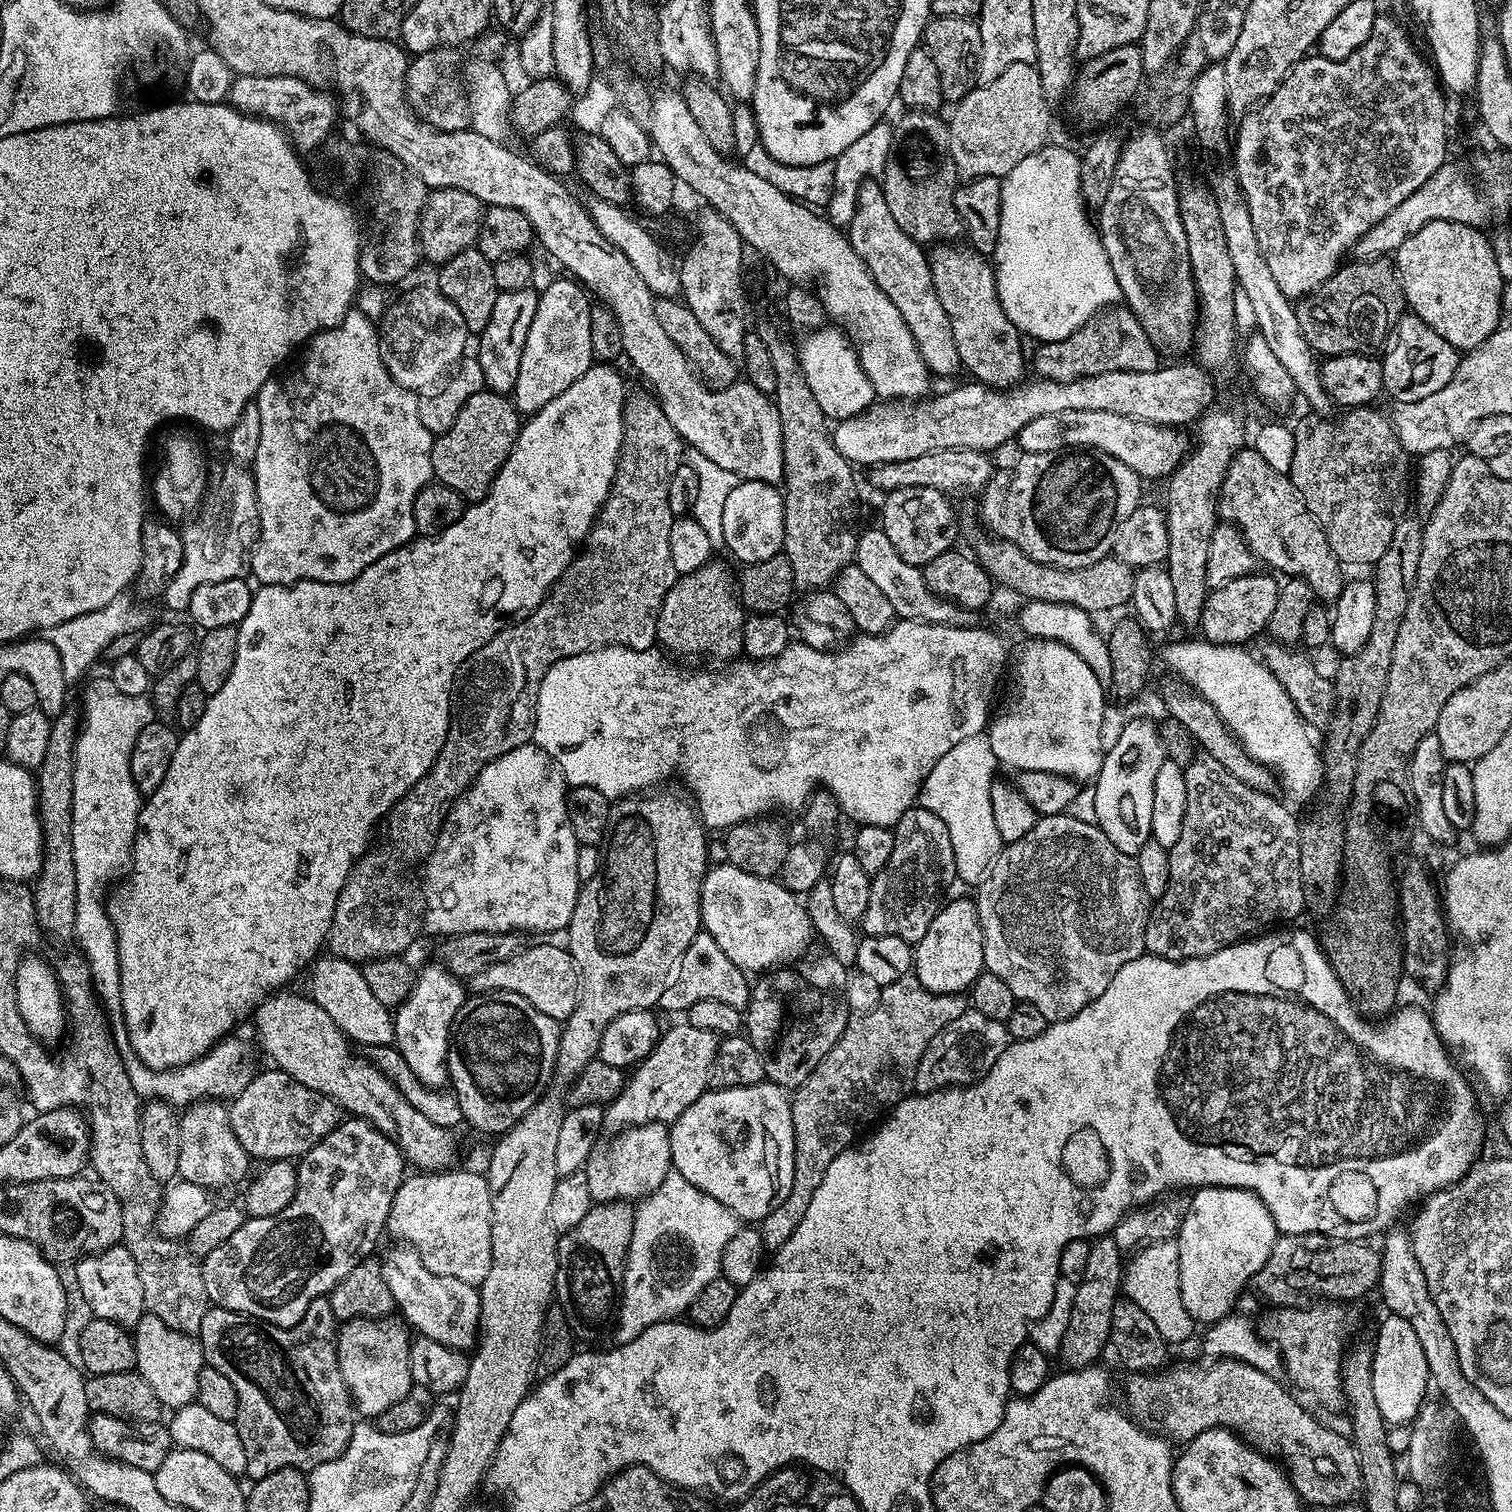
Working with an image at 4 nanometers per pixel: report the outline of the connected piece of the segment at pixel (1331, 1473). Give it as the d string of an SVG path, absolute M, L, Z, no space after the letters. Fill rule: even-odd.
M1213 1359L1209 1363L1209 1368L1203 1368L1200 1364L1176 1364L1173 1368L1171 1366L1164 1366L1159 1371L1151 1371L1147 1374L1132 1374L1129 1375L1129 1380L1124 1384L1124 1396L1128 1399L1126 1403L1127 1411L1130 1413L1133 1420L1137 1424L1167 1438L1169 1441L1187 1442L1198 1438L1198 1434L1202 1434L1211 1428L1228 1428L1230 1431L1236 1433L1237 1436L1243 1438L1249 1446L1257 1448L1259 1452L1264 1453L1269 1458L1275 1458L1282 1465L1285 1472L1288 1474L1288 1481L1294 1486L1294 1490L1300 1495L1301 1501L1305 1505L1317 1504L1320 1508L1328 1508L1328 1510L1335 1509L1338 1504L1346 1504L1357 1499L1358 1493L1361 1491L1361 1479L1359 1468L1359 1456L1356 1453L1356 1448L1351 1439L1336 1434L1327 1423L1319 1424L1290 1393L1286 1392L1276 1381L1273 1375L1268 1375L1260 1369L1256 1369L1252 1365L1248 1365L1244 1361L1233 1359Z

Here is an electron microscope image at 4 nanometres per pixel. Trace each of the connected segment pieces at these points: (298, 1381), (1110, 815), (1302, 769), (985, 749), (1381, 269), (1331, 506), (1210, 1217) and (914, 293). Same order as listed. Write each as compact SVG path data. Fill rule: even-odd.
M327 1296L314 1298L306 1314L292 1328L280 1328L276 1324L257 1322L225 1308L209 1307L198 1339L207 1367L226 1374L238 1390L238 1414L236 1429L246 1446L246 1473L255 1482L274 1474L274 1470L299 1468L311 1470L338 1458L352 1441L354 1401L340 1373L336 1357L338 1321Z
M1134 719L1123 727L1118 744L1105 751L1100 772L1094 781L1094 806L1098 813L1096 824L1122 850L1136 857L1152 839L1150 814L1154 810L1154 778L1166 759L1164 740L1157 721Z
M1187 638L1177 645L1164 644L1164 660L1185 680L1185 685L1191 686L1206 702L1210 702L1212 709L1222 718L1222 722L1236 735L1236 741L1243 746L1246 754L1254 758L1260 764L1266 765L1274 770L1279 783L1284 784L1283 799L1289 805L1304 804L1317 799L1324 782L1324 763L1321 760L1321 753L1312 745L1308 737L1309 729L1306 723L1296 712L1295 704L1286 694L1284 687L1270 674L1263 662L1255 655L1251 656L1244 646L1233 646L1230 644L1210 644L1203 638Z
M985 733L971 735L970 738L964 738L957 745L952 746L942 756L941 761L934 766L934 769L924 779L918 797L919 805L922 808L938 815L938 818L946 824L950 833L951 846L954 847L957 879L960 882L970 884L972 888L979 887L979 884L989 877L988 871L992 868L992 863L995 862L1004 845L998 832L992 808L992 785L995 783L996 777L994 777L994 774L999 766L999 760L990 747L987 735Z
M1391 259L1351 263L1337 268L1321 288L1295 305L1298 326L1302 326L1306 342L1313 352L1324 358L1351 352L1371 353L1376 350L1372 348L1383 345L1393 335L1396 324L1406 312L1404 291Z
M1376 406L1349 408L1337 420L1327 420L1329 417L1324 414L1307 415L1292 428L1294 462L1290 475L1294 486L1305 499L1310 514L1321 524L1341 564L1375 566L1382 554L1386 554L1386 546L1390 546L1390 538L1394 538L1398 522L1405 519L1407 513L1404 511L1408 508L1408 492L1410 496L1408 452L1402 442L1398 442L1398 434L1394 434L1391 419L1385 413L1383 416Z
M1197 1188L1191 1193L1190 1210L1180 1227L1178 1237L1178 1266L1182 1306L1197 1325L1209 1326L1218 1322L1236 1308L1240 1291L1249 1287L1252 1276L1258 1274L1270 1258L1278 1237L1276 1223L1263 1202L1254 1192L1241 1188Z
M866 182L862 185L858 194L856 213L846 225L846 235L854 246L858 258L862 258L862 262L868 268L868 273L872 275L876 285L884 291L886 298L890 298L890 302L894 302L894 306L898 306L898 314L902 314L902 322L906 322L922 354L922 362L926 362L929 373L936 377L952 376L956 371L961 371L958 346L954 346L954 330L950 330L950 318L946 318L946 310L942 307L941 300L938 299L938 290L934 290L932 271L928 265L929 253L917 240L910 238L910 234L906 234L906 230L902 230L898 222L894 222L894 214L890 214L890 206L886 204L886 198L879 183Z

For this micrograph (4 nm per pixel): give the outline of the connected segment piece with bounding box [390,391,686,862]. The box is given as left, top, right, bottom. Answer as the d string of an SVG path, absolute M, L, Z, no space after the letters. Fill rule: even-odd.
M647 391L644 392L638 393L637 396L629 395L624 401L624 441L620 447L620 461L616 463L616 477L604 507L600 509L600 515L596 517L595 524L588 531L588 538L584 541L578 555L573 558L566 571L560 575L558 582L554 582L554 586L548 592L548 597L529 616L517 619L509 624L507 628L503 628L497 636L490 638L490 642L482 645L466 661L463 668L460 669L452 693L452 717L448 723L446 742L442 746L438 758L430 766L428 773L422 778L418 778L418 782L414 782L412 789L391 810L392 833L390 834L392 835L392 840L396 840L396 860L398 862L425 859L425 856L432 851L436 843L436 837L440 835L440 829L443 828L444 822L448 818L448 813L451 812L453 804L456 803L456 799L473 784L481 770L494 758L498 758L502 754L506 754L510 750L514 750L518 746L527 744L532 740L536 689L540 687L542 678L546 674L546 670L550 670L550 666L554 666L562 658L570 658L574 654L582 654L583 652L595 652L598 648L633 648L634 650L646 652L657 643L656 627L658 626L658 614L662 610L662 602L666 598L670 586L674 586L678 575L674 570L674 561L670 558L670 526L674 519L670 510L670 502L668 501L670 498L670 478L674 478L674 470L678 470L678 466L685 463L686 445L680 439L678 430L674 430L674 426L670 424L670 418L666 418L659 400L656 399L655 395L649 394Z

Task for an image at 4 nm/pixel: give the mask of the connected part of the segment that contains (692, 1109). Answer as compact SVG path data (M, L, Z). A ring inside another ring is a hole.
M765 1082L754 1086L738 1086L737 1088L714 1088L703 1092L676 1120L672 1121L670 1131L670 1150L672 1151L672 1167L675 1172L682 1174L686 1182L690 1182L718 1202L729 1208L736 1219L741 1222L759 1222L770 1214L770 1210L778 1210L782 1202L786 1202L786 1194L790 1194L790 1186L794 1186L794 1126L792 1125L792 1102L789 1093L781 1088L779 1084Z

